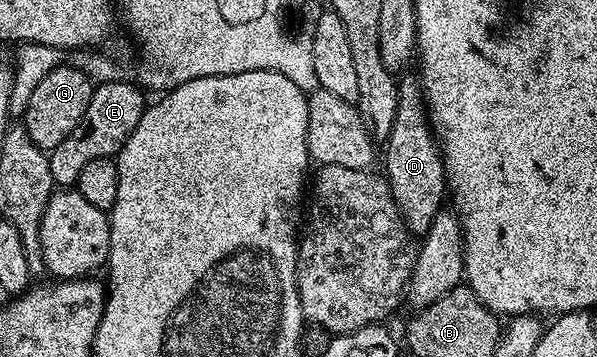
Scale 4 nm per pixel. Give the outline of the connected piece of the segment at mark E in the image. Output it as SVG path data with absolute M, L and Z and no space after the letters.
M119 81L98 83L94 87L92 98L89 100L85 114L81 116L80 123L69 132L69 136L66 136L61 144L50 150L48 164L56 187L74 187L78 183L81 168L85 168L89 160L118 155L125 140L129 140L133 128L137 128L145 109L143 94L134 81L133 83Z

